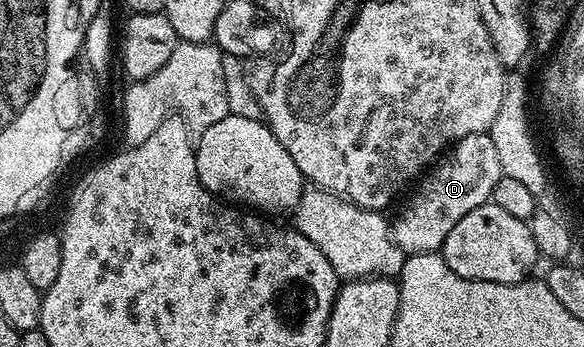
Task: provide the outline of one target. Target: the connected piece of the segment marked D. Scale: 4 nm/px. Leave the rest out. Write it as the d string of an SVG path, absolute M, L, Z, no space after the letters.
M488 133L464 137L417 180L413 188L414 196L403 205L402 212L392 219L396 245L400 245L407 256L429 251L441 252L456 221L472 213L472 209L491 202L496 181L500 181L502 177L500 157L496 154L496 145L492 145L492 137Z

